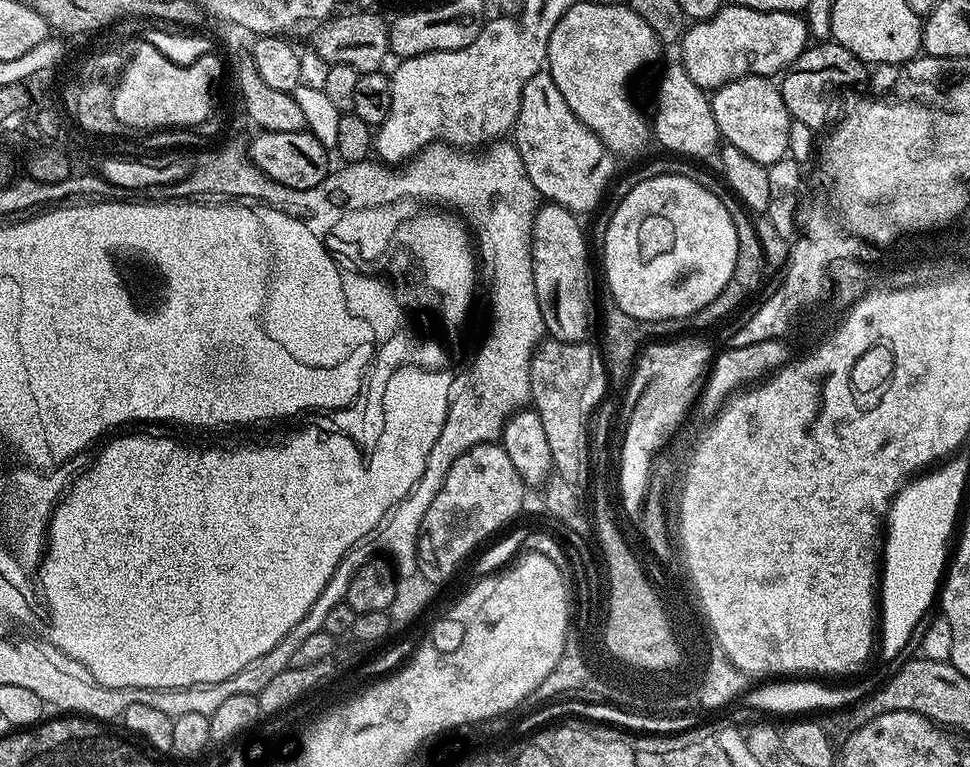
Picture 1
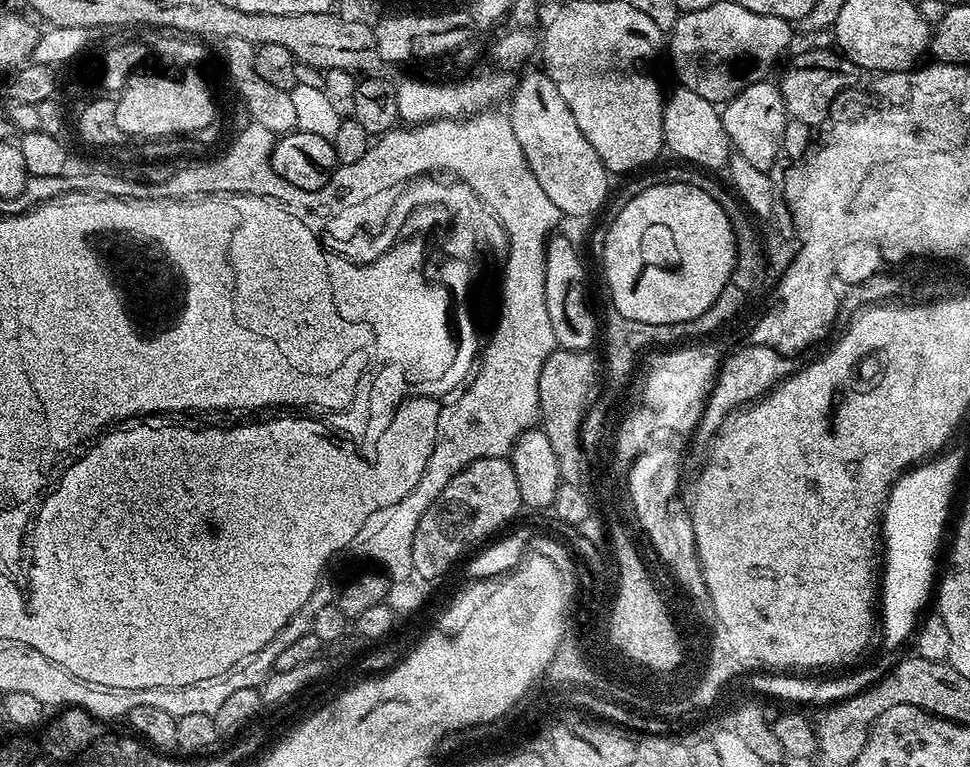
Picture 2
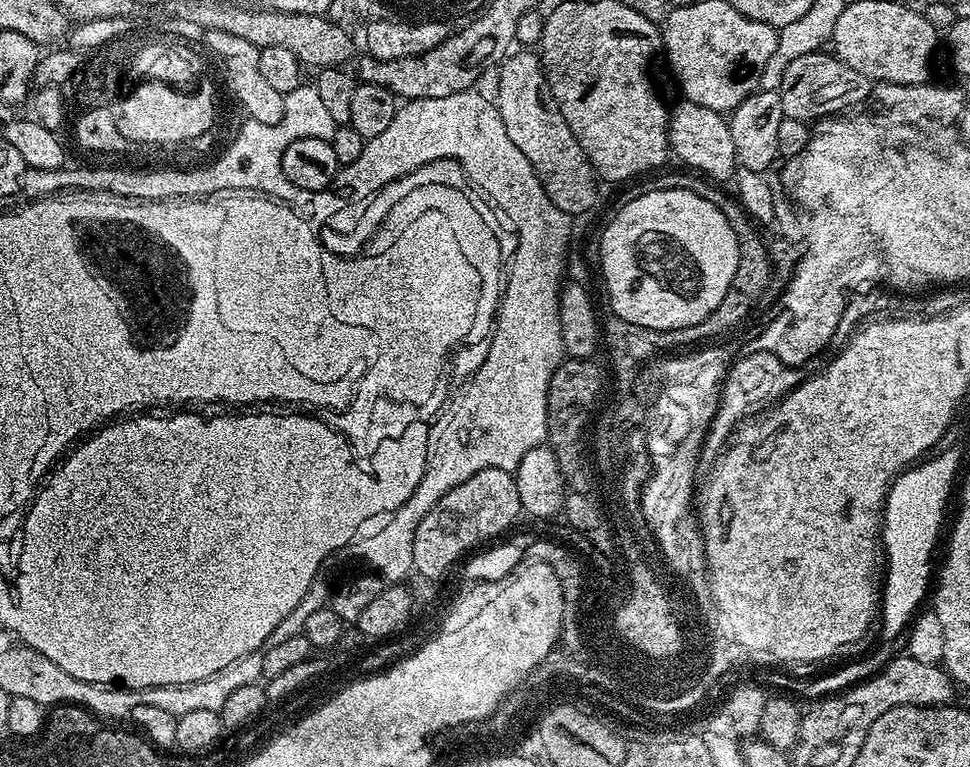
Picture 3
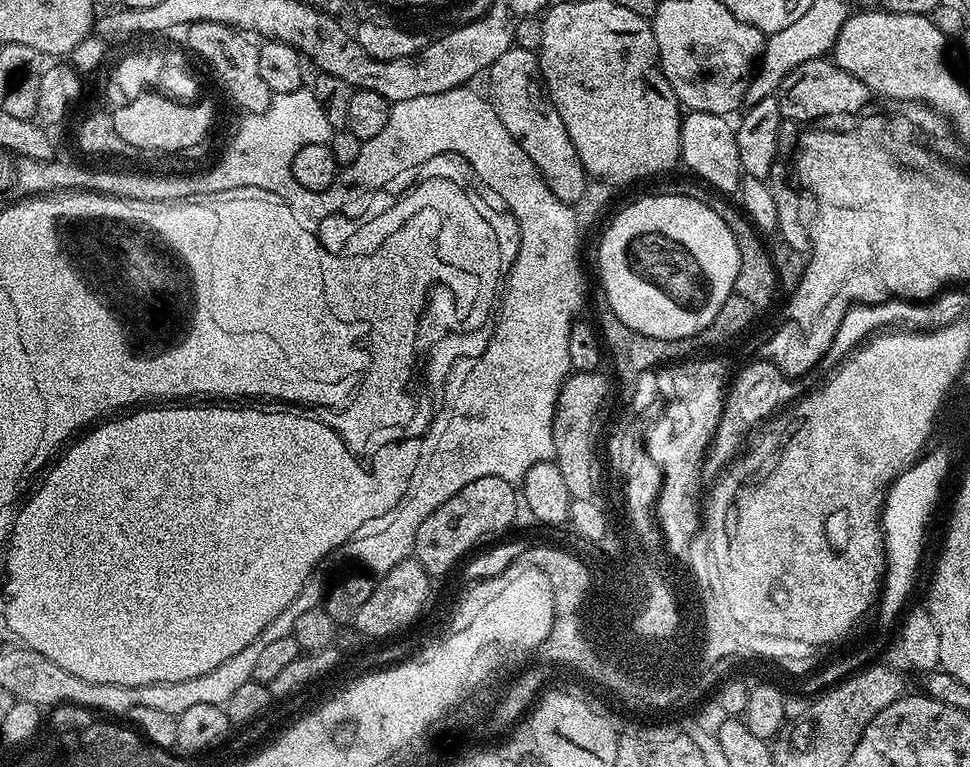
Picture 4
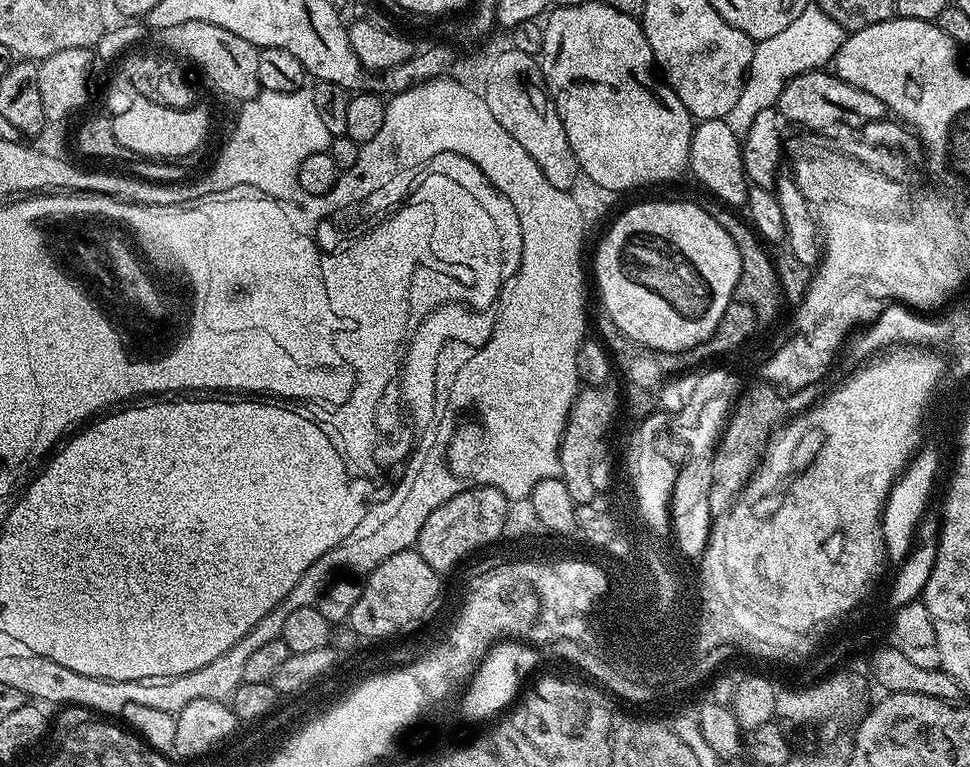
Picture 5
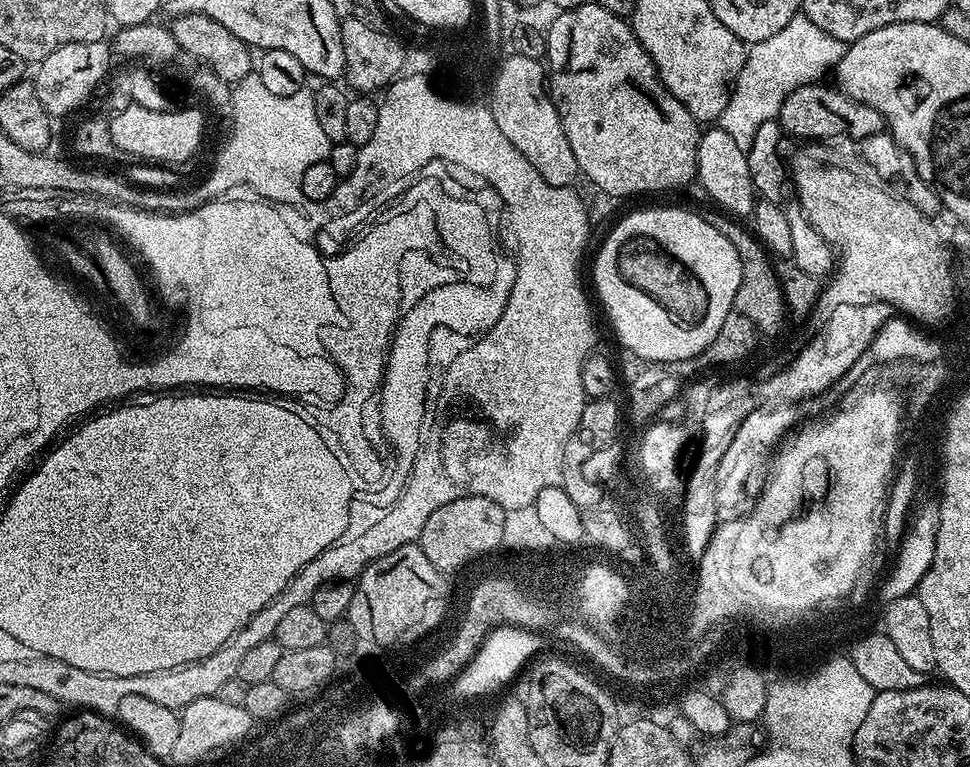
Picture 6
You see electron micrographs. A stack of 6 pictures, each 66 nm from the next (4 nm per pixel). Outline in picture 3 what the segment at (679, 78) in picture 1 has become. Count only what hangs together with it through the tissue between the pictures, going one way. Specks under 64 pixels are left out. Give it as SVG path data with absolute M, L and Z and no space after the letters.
M681 99L680 105L670 112L668 122L668 142L674 156L684 164L693 168L693 173L712 182L731 181L737 170L734 138L730 134L728 120L714 110L706 110L706 106L698 106L694 102Z

